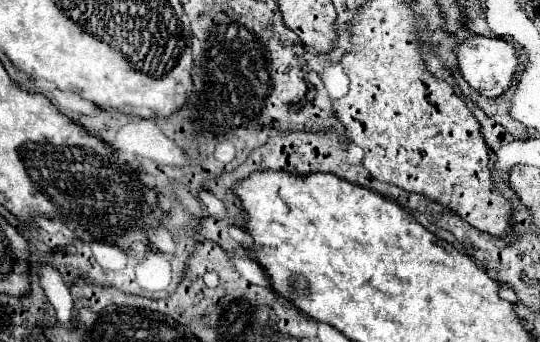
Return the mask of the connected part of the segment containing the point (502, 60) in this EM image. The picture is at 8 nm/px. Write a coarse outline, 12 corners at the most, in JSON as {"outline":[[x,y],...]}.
{"outline":[[501,38],[455,46],[459,74],[487,98],[517,72],[515,46]]}

